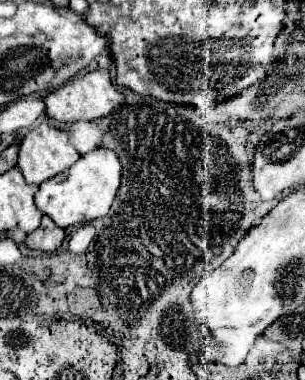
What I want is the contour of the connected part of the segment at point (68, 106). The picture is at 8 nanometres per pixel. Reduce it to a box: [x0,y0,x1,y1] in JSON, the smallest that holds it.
[43,70,123,122]

